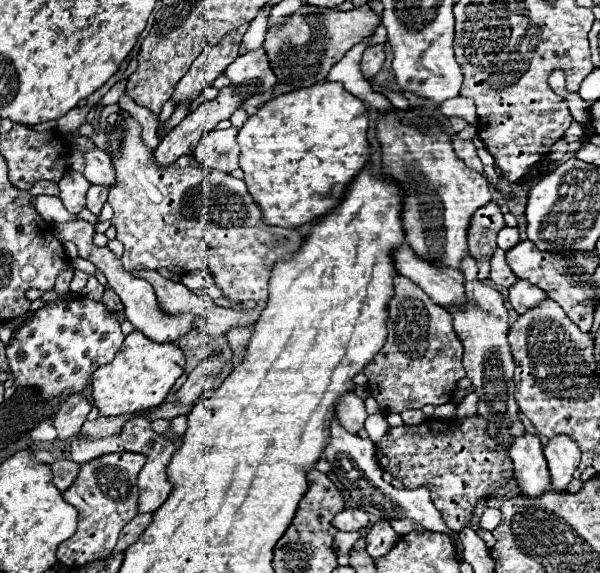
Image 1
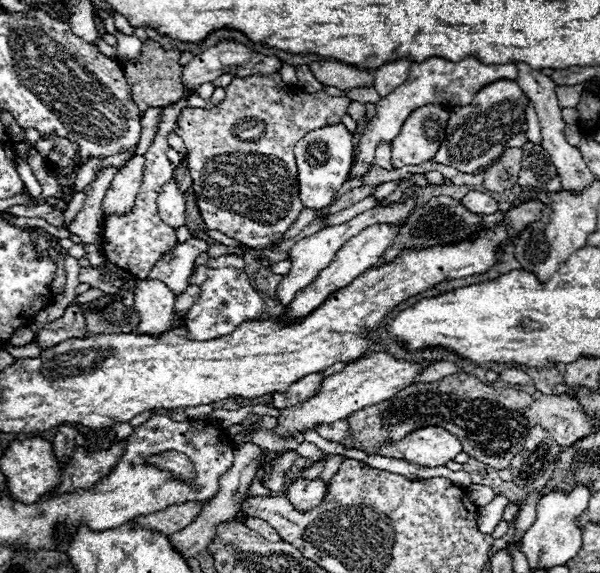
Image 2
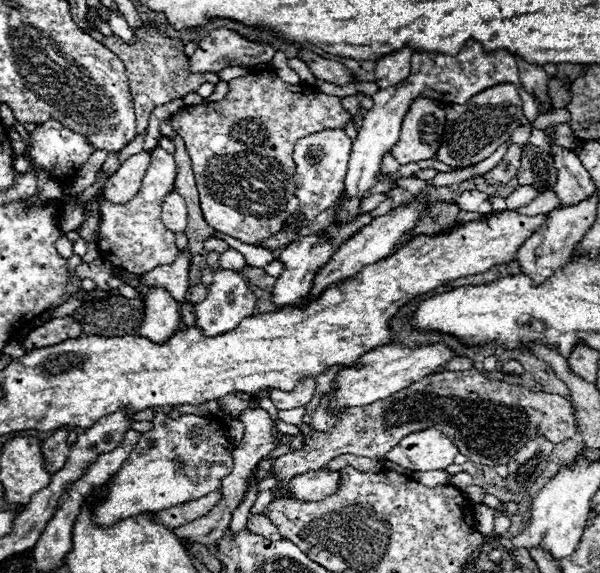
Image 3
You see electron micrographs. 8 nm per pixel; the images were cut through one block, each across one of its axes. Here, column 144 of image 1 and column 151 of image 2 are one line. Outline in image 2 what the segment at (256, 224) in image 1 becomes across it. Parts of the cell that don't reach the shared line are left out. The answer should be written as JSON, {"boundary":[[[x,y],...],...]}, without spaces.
{"boundary":[[[188,96],[178,100],[178,102],[174,102],[174,104],[170,104],[168,108],[164,108],[164,118],[160,122],[158,136],[154,138],[150,150],[144,154],[146,156],[144,180],[142,180],[142,188],[138,192],[138,198],[136,198],[134,208],[130,210],[130,214],[110,216],[110,218],[104,220],[104,226],[102,226],[100,248],[102,248],[104,258],[110,260],[116,266],[128,270],[130,274],[134,274],[140,280],[144,280],[148,276],[148,272],[156,266],[156,262],[160,262],[164,258],[164,254],[170,252],[176,246],[176,232],[160,220],[156,200],[158,200],[158,194],[160,194],[162,186],[174,178],[172,164],[170,164],[170,160],[166,156],[166,148],[168,148],[166,134],[176,130],[176,116],[188,106],[186,100],[188,100]]]}

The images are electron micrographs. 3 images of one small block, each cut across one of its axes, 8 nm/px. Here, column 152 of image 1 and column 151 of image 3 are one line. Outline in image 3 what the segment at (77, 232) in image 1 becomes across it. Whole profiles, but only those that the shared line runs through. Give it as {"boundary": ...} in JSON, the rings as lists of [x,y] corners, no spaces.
{"boundary":[[[148,288],[144,294],[148,294],[146,314],[138,334],[150,338],[156,344],[164,344],[180,330],[178,302],[162,288]]]}

